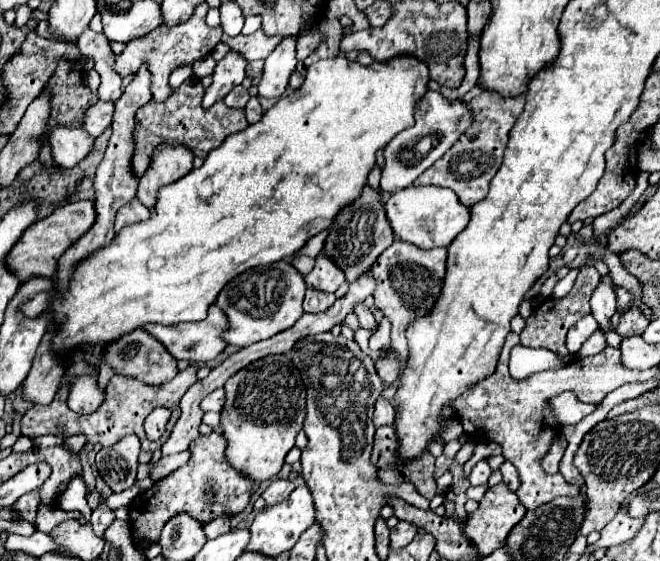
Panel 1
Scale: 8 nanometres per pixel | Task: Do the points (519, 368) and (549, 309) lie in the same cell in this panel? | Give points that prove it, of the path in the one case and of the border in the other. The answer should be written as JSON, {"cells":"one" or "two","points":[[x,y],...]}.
{"cells":"two","points":[[520,343],[522,346],[545,348],[555,352],[566,365]]}

